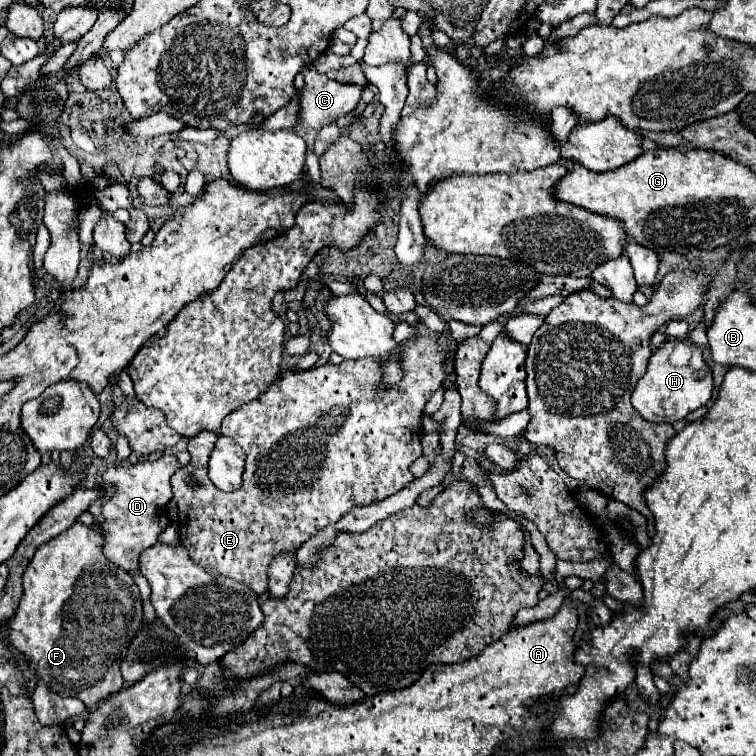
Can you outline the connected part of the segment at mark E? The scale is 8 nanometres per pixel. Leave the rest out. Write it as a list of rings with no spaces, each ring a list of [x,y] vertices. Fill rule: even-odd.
[[[416,335],[404,343],[400,343],[400,347],[396,349],[402,355],[400,361],[400,369],[404,371],[400,383],[396,387],[384,387],[382,385],[382,363],[376,357],[364,357],[364,359],[356,359],[356,361],[342,361],[340,365],[332,365],[326,363],[322,367],[314,367],[312,371],[304,371],[304,373],[294,373],[294,371],[282,371],[282,375],[278,377],[276,383],[272,383],[272,387],[260,395],[260,399],[246,403],[246,407],[236,409],[234,413],[230,413],[228,417],[224,417],[222,427],[218,433],[214,431],[202,431],[196,437],[190,439],[188,443],[188,453],[192,455],[192,461],[186,467],[180,467],[174,475],[172,475],[172,493],[174,493],[174,501],[178,505],[178,517],[180,517],[180,541],[184,543],[184,547],[190,551],[192,559],[204,567],[206,571],[212,571],[214,575],[224,575],[224,577],[232,577],[236,581],[248,583],[258,595],[266,589],[268,583],[268,563],[284,553],[284,551],[296,551],[304,541],[308,541],[314,533],[318,533],[318,529],[336,523],[344,513],[348,513],[352,507],[360,507],[360,505],[370,505],[374,503],[374,499],[386,499],[390,495],[394,495],[396,491],[400,491],[402,487],[406,487],[412,481],[412,473],[410,473],[410,463],[416,461],[422,455],[422,415],[424,415],[424,405],[426,401],[432,397],[432,393],[442,385],[444,381],[444,369],[442,369],[442,361],[444,355],[440,351],[438,339],[436,337],[424,337],[424,335]],[[218,437],[232,437],[246,453],[246,471],[244,471],[244,483],[238,491],[232,493],[224,493],[218,487],[214,487],[214,483],[208,477],[208,459],[210,453],[214,449],[214,443]],[[188,477],[196,479],[196,487],[192,489],[192,485],[188,483]]]

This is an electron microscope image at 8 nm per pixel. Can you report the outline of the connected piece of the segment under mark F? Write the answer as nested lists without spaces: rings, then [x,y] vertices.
[[[76,521],[56,539],[44,543],[42,551],[38,547],[24,571],[24,595],[14,619],[8,623],[10,643],[26,655],[36,677],[44,679],[52,691],[64,697],[78,697],[86,707],[94,707],[122,689],[124,681],[120,663],[124,661],[132,635],[136,635],[142,623],[142,599],[138,587],[124,569],[104,557],[102,541],[104,533],[99,526],[86,526]]]

